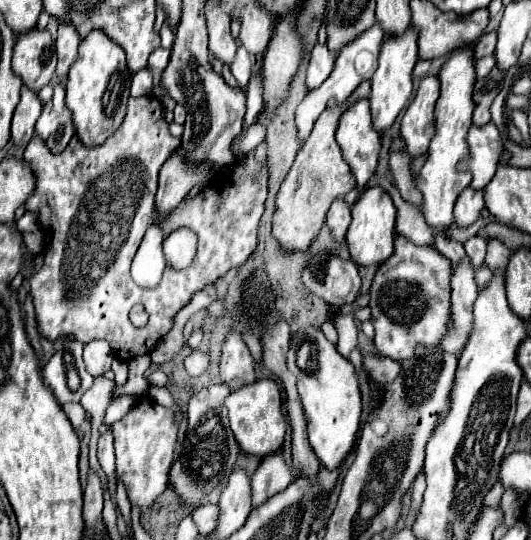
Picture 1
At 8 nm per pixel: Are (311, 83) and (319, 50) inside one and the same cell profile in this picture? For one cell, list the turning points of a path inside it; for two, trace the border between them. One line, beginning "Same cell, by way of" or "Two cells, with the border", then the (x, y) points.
Same cell, by way of (313, 67)

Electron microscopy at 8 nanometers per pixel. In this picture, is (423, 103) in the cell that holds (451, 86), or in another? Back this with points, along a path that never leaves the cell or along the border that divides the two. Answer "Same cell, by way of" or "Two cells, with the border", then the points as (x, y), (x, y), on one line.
Two cells, with the border (426, 156), (435, 133), (433, 126), (434, 111), (441, 93), (441, 83), (438, 76)

